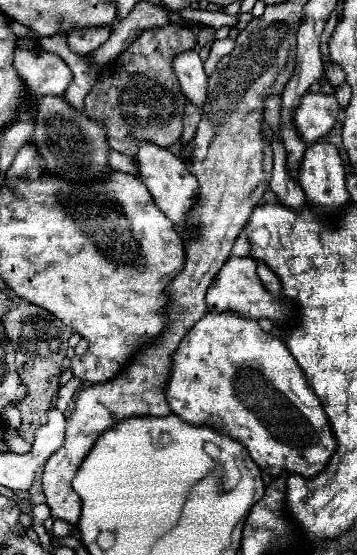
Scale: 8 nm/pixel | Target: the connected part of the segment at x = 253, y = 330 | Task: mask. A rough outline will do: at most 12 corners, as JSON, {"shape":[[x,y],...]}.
{"shape":[[208,311],[166,399],[272,477],[336,451],[284,341]]}

